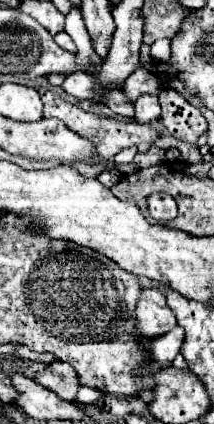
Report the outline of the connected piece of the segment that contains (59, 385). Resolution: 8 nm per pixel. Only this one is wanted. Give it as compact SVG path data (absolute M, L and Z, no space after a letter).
M55 361L51 365L47 365L41 373L35 375L35 381L41 383L45 389L51 389L59 395L59 399L67 399L67 401L77 401L77 391L79 391L79 381L75 375L75 369L67 363Z

